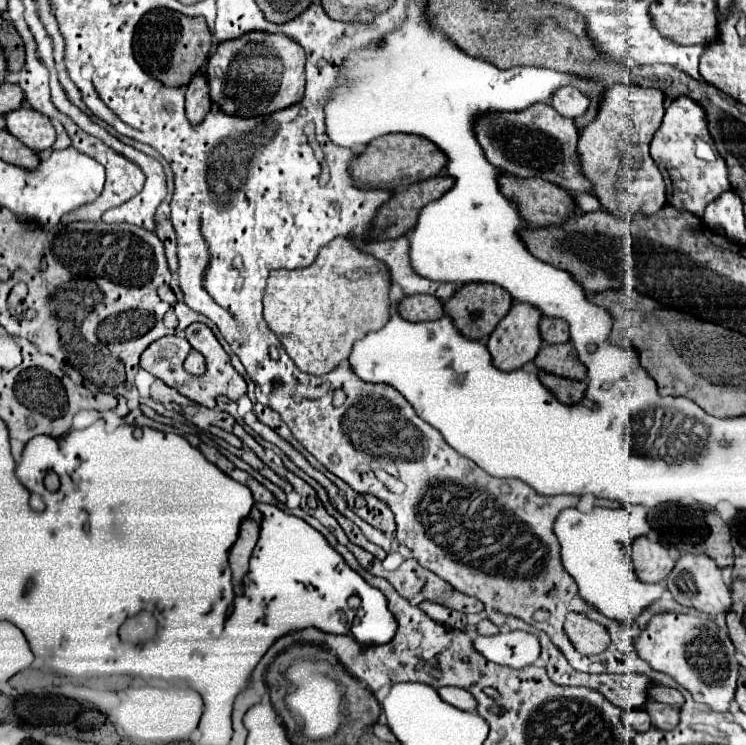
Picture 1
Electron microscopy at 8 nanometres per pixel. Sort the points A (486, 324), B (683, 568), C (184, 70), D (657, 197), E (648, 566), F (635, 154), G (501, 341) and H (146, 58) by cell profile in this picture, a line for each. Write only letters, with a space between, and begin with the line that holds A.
A
B
C H
D F
E
G

